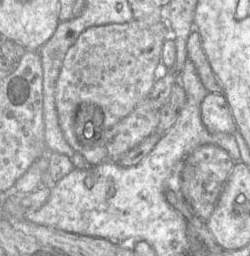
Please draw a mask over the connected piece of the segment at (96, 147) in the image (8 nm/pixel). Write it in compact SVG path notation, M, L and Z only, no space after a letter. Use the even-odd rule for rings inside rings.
M132 20L127 23L93 26L80 34L76 42L66 53L63 65L56 83L55 103L59 125L63 136L75 152L81 153L91 165L98 165L108 159L107 143L112 139L112 128L145 98L150 96L158 75L162 69L161 53L164 41L169 37L168 23L163 22L148 25ZM93 104L103 112L103 123L100 127L94 126L94 138L87 139L87 130L82 130L81 143L75 132L75 117L78 109L84 105Z

